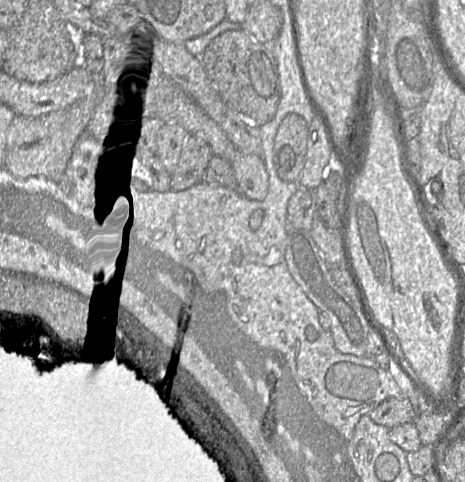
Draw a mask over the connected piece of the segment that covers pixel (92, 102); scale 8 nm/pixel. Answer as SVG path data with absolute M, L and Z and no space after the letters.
M99 85L91 95L66 109L37 118L16 115L7 132L4 168L16 178L45 176L59 182L65 174L67 163L78 140L85 133L97 104L105 94L105 86Z

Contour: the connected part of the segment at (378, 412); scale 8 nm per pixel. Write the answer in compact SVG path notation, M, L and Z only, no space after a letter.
M389 397L368 415L375 423L389 429L413 422L417 416L407 397Z

